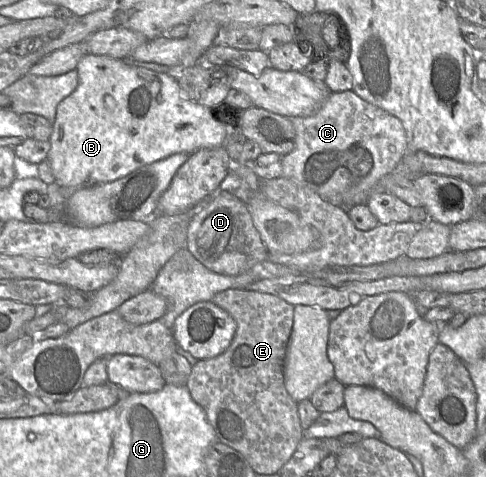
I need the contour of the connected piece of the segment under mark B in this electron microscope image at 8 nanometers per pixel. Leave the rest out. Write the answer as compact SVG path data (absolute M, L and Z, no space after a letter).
M94 54L84 55L76 71L78 86L57 106L49 139L51 148L46 159L55 182L66 189L113 182L173 154L192 154L202 148L225 145L230 129L214 117L213 109L187 99L178 81L167 73Z

